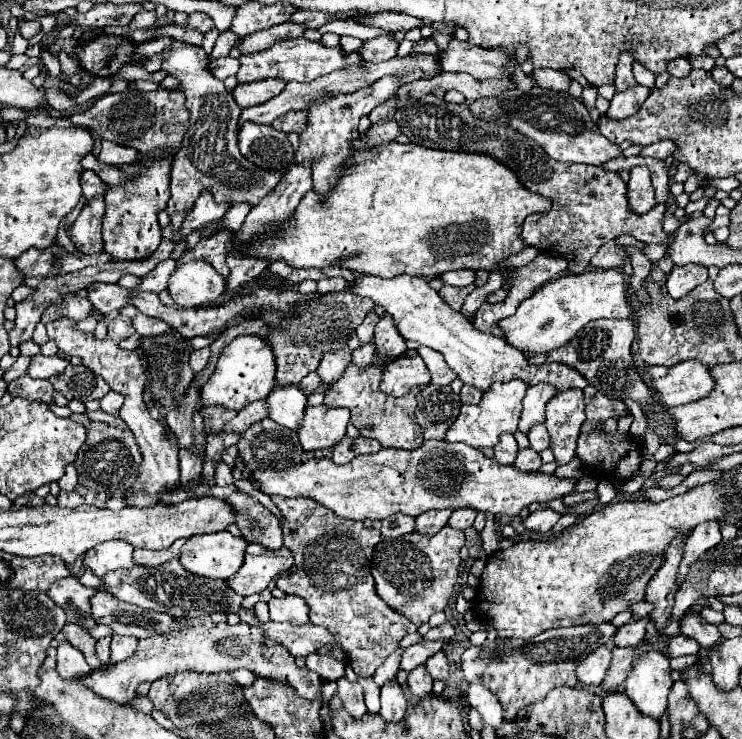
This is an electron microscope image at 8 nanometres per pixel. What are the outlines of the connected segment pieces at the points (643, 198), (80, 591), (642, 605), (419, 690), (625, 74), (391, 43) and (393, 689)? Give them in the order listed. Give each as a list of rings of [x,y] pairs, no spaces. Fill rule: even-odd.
[[[646,165],[632,167],[630,169],[630,181],[628,181],[628,201],[634,213],[646,213],[656,205],[654,199],[654,187],[650,169]]]
[[[70,575],[70,577],[56,581],[50,587],[48,597],[58,607],[64,609],[68,623],[76,623],[76,625],[84,627],[86,631],[90,631],[98,625],[90,613],[90,597],[94,595],[94,591],[96,589],[88,589],[88,587],[80,585],[78,579]]]
[[[640,601],[640,603],[634,603],[630,605],[630,611],[632,611],[632,617],[648,617],[648,613],[652,613],[654,605],[650,605],[650,601]]]
[[[426,665],[412,669],[408,673],[408,689],[414,697],[428,697],[432,693],[432,677],[426,673]]]
[[[622,53],[620,61],[616,65],[616,79],[614,79],[614,87],[618,93],[622,93],[622,89],[632,89],[636,85],[636,79],[632,75],[632,55],[630,53]]]
[[[382,35],[382,37],[376,37],[372,41],[366,41],[362,47],[360,47],[360,55],[364,61],[372,61],[372,63],[380,63],[380,61],[388,61],[392,57],[396,57],[398,53],[398,43],[388,37],[388,35]]]
[[[392,681],[392,683],[382,687],[380,701],[382,701],[380,717],[384,721],[400,721],[400,719],[404,719],[404,715],[408,711],[408,701],[406,701],[404,691],[398,685],[398,681]]]

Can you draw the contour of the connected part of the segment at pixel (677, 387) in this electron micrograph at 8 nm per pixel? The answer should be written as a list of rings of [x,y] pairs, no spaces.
[[[682,361],[674,365],[666,377],[652,381],[652,391],[658,393],[658,401],[668,407],[698,401],[714,389],[714,379],[710,377],[710,367],[702,361]]]

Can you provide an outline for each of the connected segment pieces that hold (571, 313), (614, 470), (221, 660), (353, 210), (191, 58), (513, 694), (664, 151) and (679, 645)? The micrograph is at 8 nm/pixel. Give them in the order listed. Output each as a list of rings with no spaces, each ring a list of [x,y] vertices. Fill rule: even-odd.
[[[592,269],[580,275],[562,275],[544,287],[540,287],[532,297],[522,301],[512,317],[502,319],[498,325],[506,333],[506,341],[518,347],[526,357],[534,353],[548,353],[560,345],[566,345],[574,333],[578,333],[586,323],[596,319],[626,319],[632,317],[634,307],[628,297],[626,275],[618,269]]]
[[[592,385],[584,389],[584,403],[586,403],[586,421],[582,423],[576,447],[576,457],[580,457],[582,461],[582,471],[588,471],[588,475],[594,479],[604,477],[610,483],[624,483],[626,477],[634,477],[642,465],[642,443],[632,433],[626,435],[622,435],[620,431],[606,433],[604,423],[610,417],[620,419],[622,415],[630,415],[630,409],[622,399],[608,399]]]
[[[208,615],[196,617],[196,619],[180,619],[178,633],[140,639],[138,651],[134,657],[128,657],[126,661],[120,661],[114,665],[94,669],[90,675],[80,677],[80,681],[104,699],[110,699],[116,703],[128,703],[136,695],[136,689],[140,683],[146,683],[146,681],[152,683],[160,677],[186,671],[186,669],[202,671],[202,673],[250,669],[252,673],[260,677],[294,687],[294,691],[304,699],[320,701],[324,705],[322,679],[318,677],[318,673],[312,673],[306,667],[300,669],[294,663],[294,657],[290,657],[290,653],[282,649],[282,645],[274,645],[272,641],[266,641],[266,635],[262,633],[262,629],[248,623],[238,623],[238,625],[212,623]]]
[[[394,141],[368,151],[356,151],[350,159],[350,169],[330,195],[318,197],[314,191],[308,191],[286,229],[248,245],[246,251],[270,261],[284,259],[292,267],[326,267],[334,265],[338,257],[354,255],[340,265],[354,273],[370,273],[378,277],[394,277],[398,273],[438,277],[452,269],[494,271],[500,261],[526,247],[520,237],[524,219],[532,213],[544,211],[550,211],[550,201],[530,193],[512,169],[488,153],[428,149],[414,143]],[[390,259],[400,265],[390,265]]]
[[[172,39],[170,51],[162,51],[160,55],[162,55],[162,71],[178,81],[176,91],[180,91],[186,97],[186,109],[190,109],[190,127],[172,163],[172,181],[170,181],[172,197],[168,201],[166,211],[170,215],[182,211],[190,213],[202,189],[210,189],[218,205],[248,203],[254,207],[262,197],[266,197],[266,193],[274,191],[274,187],[282,179],[284,169],[282,171],[258,169],[256,165],[250,165],[246,157],[240,155],[236,131],[242,109],[234,101],[232,93],[224,89],[224,83],[210,75],[208,57],[202,47]]]
[[[610,623],[600,625],[574,625],[544,631],[532,639],[494,639],[480,647],[468,647],[462,657],[462,673],[468,683],[482,681],[506,709],[506,719],[514,721],[518,711],[544,699],[554,687],[578,683],[576,667],[582,657],[608,643],[616,627]]]
[[[666,139],[666,141],[658,141],[658,143],[654,143],[654,145],[648,145],[648,147],[644,147],[642,149],[642,157],[654,157],[654,159],[660,159],[660,161],[664,161],[668,155],[672,155],[674,153],[674,141],[670,141],[670,139]]]
[[[678,635],[678,637],[672,637],[672,641],[666,645],[664,653],[668,657],[678,657],[678,655],[696,655],[700,651],[698,643],[684,637],[684,635]]]

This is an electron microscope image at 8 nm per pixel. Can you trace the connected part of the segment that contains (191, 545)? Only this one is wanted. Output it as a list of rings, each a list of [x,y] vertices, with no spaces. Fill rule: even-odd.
[[[228,531],[196,535],[186,539],[180,563],[192,575],[228,579],[242,567],[246,545],[244,537],[234,537]]]

